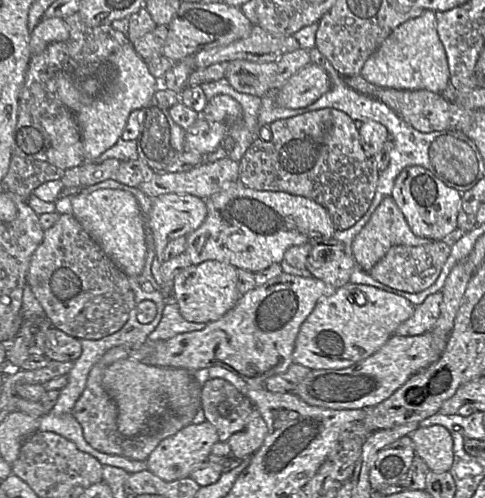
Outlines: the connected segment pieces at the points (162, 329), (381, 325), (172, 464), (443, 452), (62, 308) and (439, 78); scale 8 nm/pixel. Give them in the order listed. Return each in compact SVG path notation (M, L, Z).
M168 300L166 303L162 317L154 329L149 334L150 341L165 341L176 335L199 331L206 327L206 323L193 323L186 321L180 313L177 304L173 300Z
M348 282L337 288L332 295L320 299L302 323L296 338L293 362L311 370L348 368L381 348L397 327L413 314L415 307L408 299L395 293Z
M208 421L191 423L158 444L146 460L148 470L167 482L187 478L207 461L211 455L212 446L218 441L217 430L211 423Z
M442 425L418 427L409 434L413 448L431 471L449 471L453 465L453 439Z
M61 214L57 222L44 232L42 243L31 257L26 282L52 327L77 339L99 340L118 332L136 306L129 277L110 260L72 214Z
M426 9L420 16L407 20L394 29L367 59L360 75L380 87L426 89L441 94L449 86L450 72L445 48L437 31L435 11Z

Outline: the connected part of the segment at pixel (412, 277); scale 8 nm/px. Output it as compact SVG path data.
M444 240L419 246L396 245L370 270L369 274L378 282L409 293L421 292L431 286L451 253L451 246Z

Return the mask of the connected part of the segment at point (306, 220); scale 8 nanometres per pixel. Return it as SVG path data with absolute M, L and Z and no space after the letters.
M240 181L222 189L207 201L207 217L201 226L187 235L186 253L192 265L205 261L218 261L236 269L252 273L262 271L272 264L280 264L284 254L292 246L320 243L333 238L336 228L328 211L317 202L285 192L258 191L246 187Z

